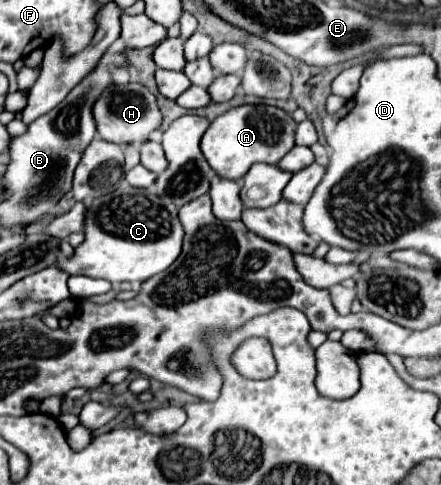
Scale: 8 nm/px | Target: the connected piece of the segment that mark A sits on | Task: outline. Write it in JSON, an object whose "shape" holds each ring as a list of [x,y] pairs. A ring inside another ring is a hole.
{"shape":[[[242,104],[218,116],[208,126],[208,130],[202,136],[200,148],[206,162],[212,166],[212,170],[218,176],[228,180],[238,180],[256,162],[278,164],[278,160],[294,146],[294,130],[296,130],[296,122],[284,110],[266,104],[258,104],[258,106]]]}

